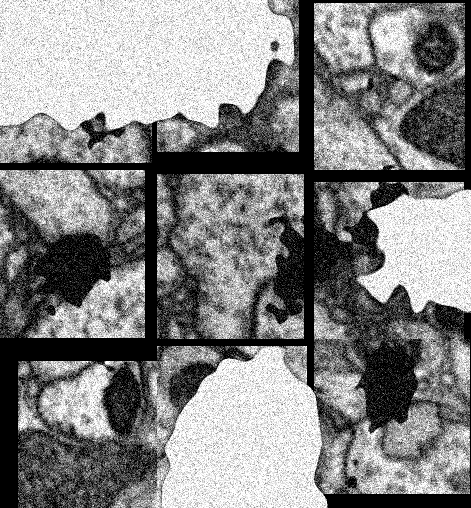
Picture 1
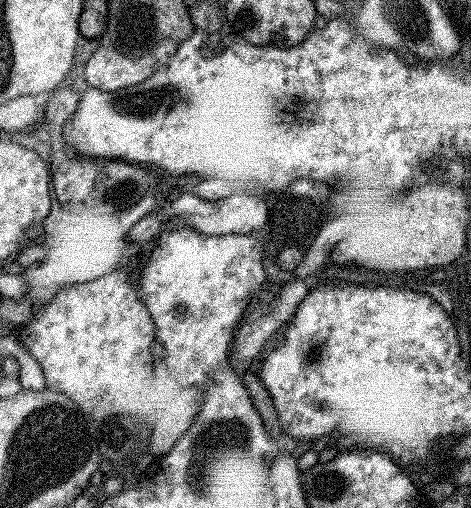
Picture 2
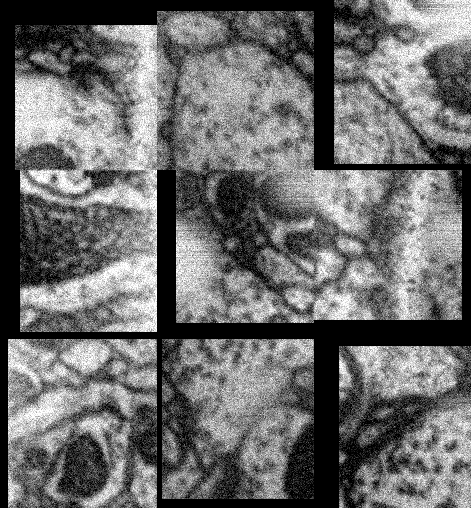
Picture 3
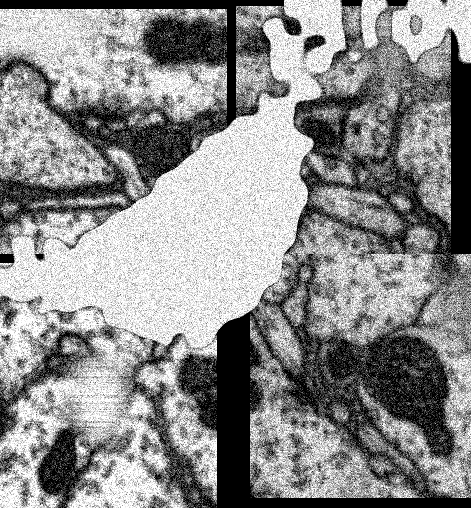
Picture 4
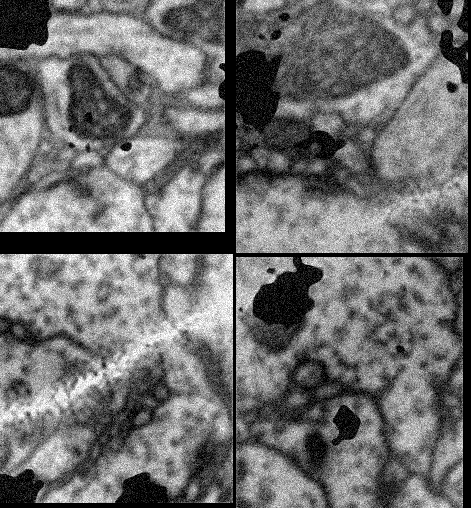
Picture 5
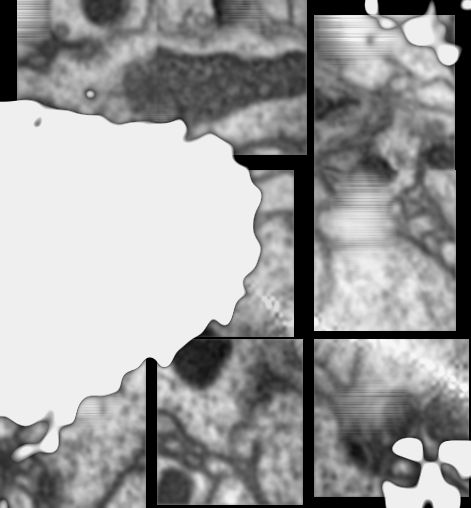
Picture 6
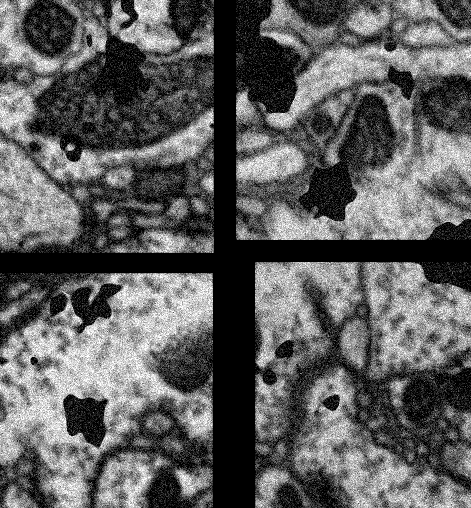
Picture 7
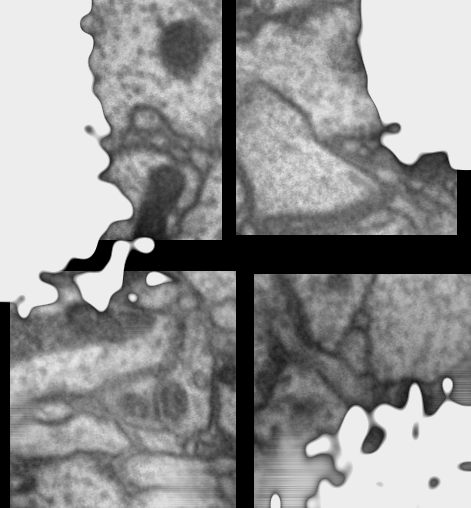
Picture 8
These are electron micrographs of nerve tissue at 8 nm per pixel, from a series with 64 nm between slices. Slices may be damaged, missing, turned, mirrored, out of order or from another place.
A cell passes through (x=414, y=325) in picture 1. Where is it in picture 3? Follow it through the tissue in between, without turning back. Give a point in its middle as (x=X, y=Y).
(x=280, y=271)

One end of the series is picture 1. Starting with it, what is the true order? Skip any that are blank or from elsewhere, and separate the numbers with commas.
1, 5, 7, 3, 6, 8, 4, 2

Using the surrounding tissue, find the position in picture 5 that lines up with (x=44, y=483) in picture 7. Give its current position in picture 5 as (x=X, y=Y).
(x=431, y=417)

